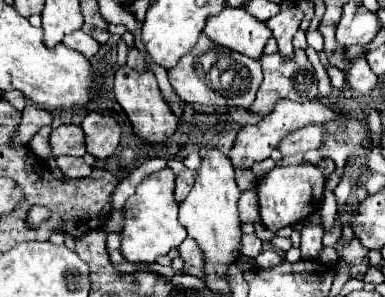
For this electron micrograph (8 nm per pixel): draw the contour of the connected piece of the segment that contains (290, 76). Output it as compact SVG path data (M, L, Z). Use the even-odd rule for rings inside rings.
M295 49L293 57L289 57L289 59L285 59L283 55L275 53L275 55L263 55L259 61L263 65L265 79L261 83L261 89L257 91L257 99L251 105L251 111L259 113L259 115L267 115L269 111L273 111L273 105L277 101L281 101L281 99L307 103L307 101L313 101L317 97L317 77L315 77L313 65L309 63L309 59L307 59L303 49Z

